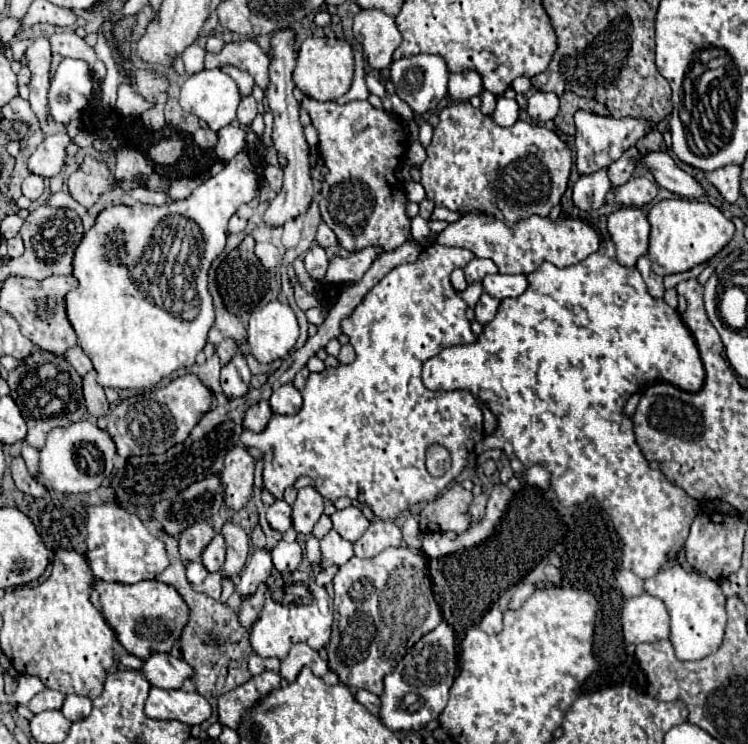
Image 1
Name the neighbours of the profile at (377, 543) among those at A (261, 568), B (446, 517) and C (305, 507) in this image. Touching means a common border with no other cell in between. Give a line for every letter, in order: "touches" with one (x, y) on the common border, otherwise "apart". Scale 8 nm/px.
A: apart
B: apart
C: apart

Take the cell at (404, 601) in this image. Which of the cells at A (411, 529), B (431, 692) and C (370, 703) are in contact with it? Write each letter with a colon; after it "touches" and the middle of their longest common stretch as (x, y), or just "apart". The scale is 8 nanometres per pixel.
A: touches (411, 548)
B: touches (404, 654)
C: touches (367, 690)

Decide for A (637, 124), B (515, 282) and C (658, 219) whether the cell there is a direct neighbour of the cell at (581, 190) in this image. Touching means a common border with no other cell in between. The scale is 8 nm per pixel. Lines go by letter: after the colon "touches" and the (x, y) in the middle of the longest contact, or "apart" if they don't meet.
A: touches (593, 171)
B: apart
C: apart

